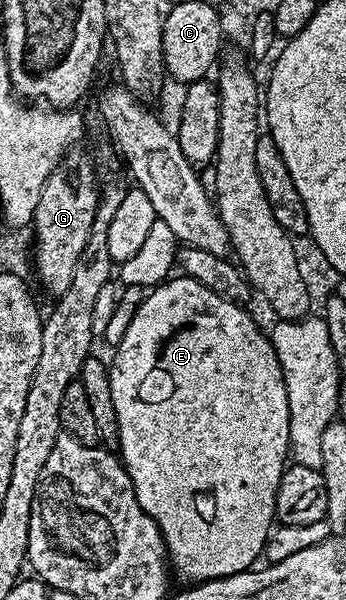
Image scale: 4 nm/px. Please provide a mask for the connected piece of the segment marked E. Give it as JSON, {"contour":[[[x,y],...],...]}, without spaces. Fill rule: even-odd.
{"contour":[[[170,278],[164,284],[157,285],[142,299],[141,304],[135,310],[135,314],[131,318],[131,326],[127,326],[127,334],[123,334],[123,338],[115,345],[117,352],[111,359],[109,364],[109,377],[111,378],[111,399],[115,401],[115,418],[119,422],[119,459],[124,464],[127,474],[131,478],[131,482],[135,486],[135,498],[139,502],[139,506],[143,506],[143,510],[150,518],[155,521],[157,528],[161,531],[161,537],[165,543],[165,551],[167,553],[168,563],[171,565],[172,571],[177,572],[185,579],[185,582],[200,582],[202,580],[218,580],[219,578],[227,578],[231,574],[239,574],[240,572],[248,572],[258,563],[261,552],[266,551],[269,543],[269,534],[274,531],[275,517],[277,515],[277,507],[275,506],[275,498],[279,490],[279,482],[281,476],[285,473],[287,461],[290,459],[289,440],[288,440],[288,396],[287,386],[284,385],[283,370],[280,369],[279,358],[276,357],[270,337],[265,332],[261,333],[261,328],[244,312],[245,308],[240,303],[228,300],[219,293],[213,293],[207,286],[201,285],[200,282],[190,278]]]}

